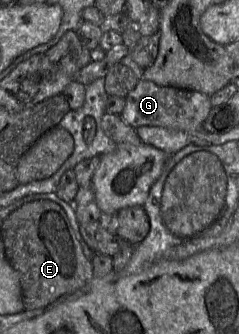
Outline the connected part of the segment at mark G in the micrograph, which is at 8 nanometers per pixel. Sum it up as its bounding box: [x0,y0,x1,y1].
[120,79,212,145]

